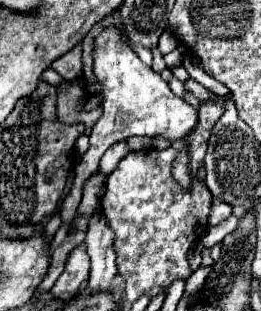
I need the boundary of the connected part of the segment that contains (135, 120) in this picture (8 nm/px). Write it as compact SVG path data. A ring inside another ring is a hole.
M105 28L101 34L95 38L93 46L93 58L95 66L93 72L97 80L103 84L103 116L99 118L97 126L91 130L89 138L89 150L79 158L79 164L75 166L75 182L71 188L71 194L63 200L63 222L69 222L75 218L77 206L81 202L83 194L83 184L89 176L93 176L99 170L101 156L109 146L115 142L127 140L131 136L147 136L147 138L165 138L169 142L177 140L187 140L193 128L197 126L197 110L189 106L185 100L177 98L167 82L149 66L145 66L137 54L121 40L119 32L115 28Z

